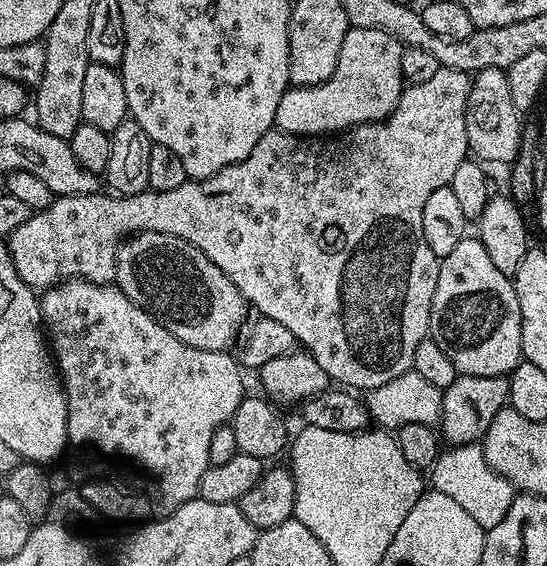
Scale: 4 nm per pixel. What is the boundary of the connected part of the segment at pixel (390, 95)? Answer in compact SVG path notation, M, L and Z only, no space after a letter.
M348 28L341 58L341 77L347 84L347 97L311 97L316 86L289 87L277 103L274 128L298 137L339 135L357 125L383 121L397 107L405 88L401 75L401 55L405 46L380 29Z

